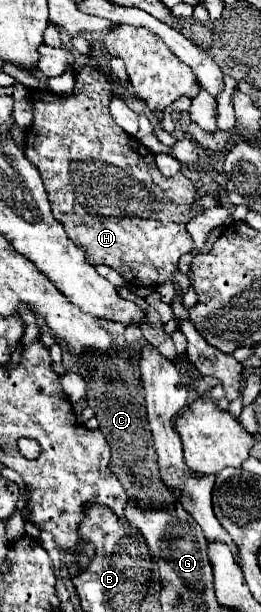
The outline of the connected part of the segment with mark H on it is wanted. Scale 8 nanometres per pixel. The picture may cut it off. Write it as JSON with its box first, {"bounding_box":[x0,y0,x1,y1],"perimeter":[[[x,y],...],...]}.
{"bounding_box":[24,67,196,287],"perimeter":[[[78,67],[74,93],[70,97],[58,97],[40,89],[32,89],[30,95],[36,95],[32,99],[34,121],[26,129],[24,155],[40,171],[52,213],[64,225],[72,243],[86,249],[88,263],[112,267],[130,285],[154,287],[172,279],[178,269],[178,259],[192,249],[192,237],[186,231],[188,219],[196,215],[190,209],[196,201],[192,181],[186,175],[164,177],[154,163],[154,153],[116,125],[108,111],[112,83],[96,67]]]}

